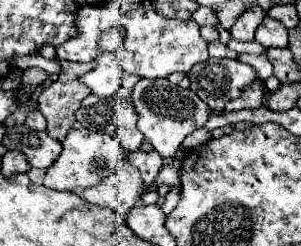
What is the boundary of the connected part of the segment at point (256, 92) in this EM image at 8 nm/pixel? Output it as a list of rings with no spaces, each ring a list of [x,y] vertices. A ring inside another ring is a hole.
[[[255,78],[239,98],[229,100],[229,104],[225,104],[225,110],[235,112],[241,108],[259,108],[259,106],[263,106],[263,94],[265,92],[267,92],[265,82],[261,78]]]

